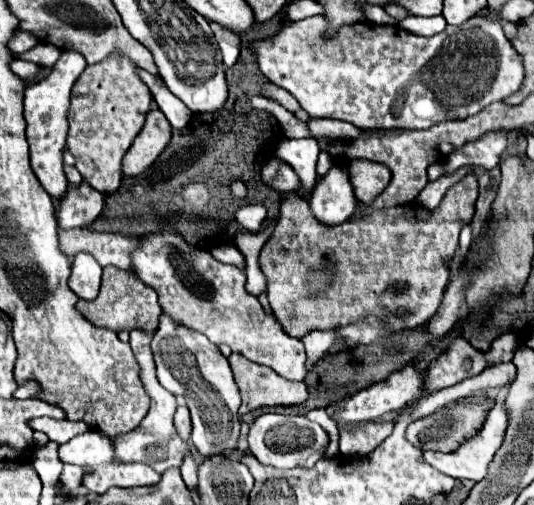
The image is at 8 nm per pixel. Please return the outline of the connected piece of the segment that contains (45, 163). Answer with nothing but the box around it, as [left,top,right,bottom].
[24,50,86,198]

